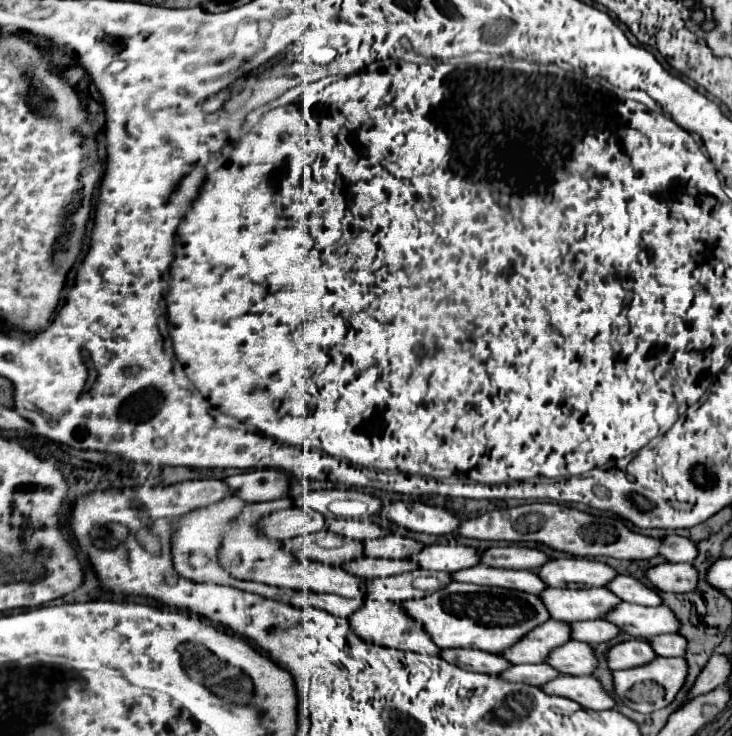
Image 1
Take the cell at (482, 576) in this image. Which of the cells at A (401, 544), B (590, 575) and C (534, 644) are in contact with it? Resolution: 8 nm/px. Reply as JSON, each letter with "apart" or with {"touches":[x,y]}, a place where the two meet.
{"A":"apart","B":{"touches":[541,578]},"C":"apart"}

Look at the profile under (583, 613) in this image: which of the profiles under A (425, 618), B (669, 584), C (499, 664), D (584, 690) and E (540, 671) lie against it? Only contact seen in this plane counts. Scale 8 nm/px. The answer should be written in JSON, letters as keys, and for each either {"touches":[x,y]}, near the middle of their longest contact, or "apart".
{"A":{"touches":[544,606]},"B":"apart","C":"apart","D":"apart","E":"apart"}

